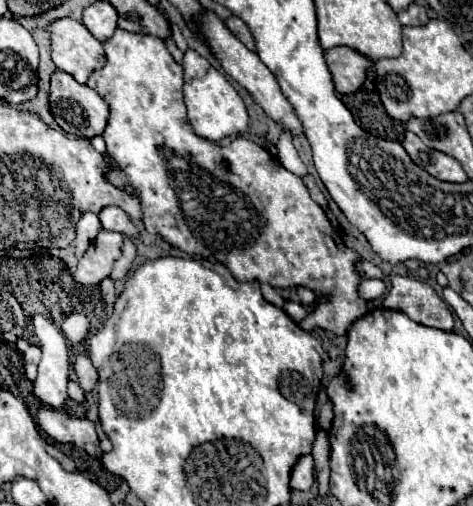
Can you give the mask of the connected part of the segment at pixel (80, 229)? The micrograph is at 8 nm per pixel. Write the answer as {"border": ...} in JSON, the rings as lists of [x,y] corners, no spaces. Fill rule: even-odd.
{"border":[[[86,212],[82,214],[78,226],[76,226],[76,240],[74,240],[74,248],[76,248],[76,256],[80,258],[88,246],[92,244],[92,240],[96,238],[96,234],[102,230],[100,218],[94,212]]]}

